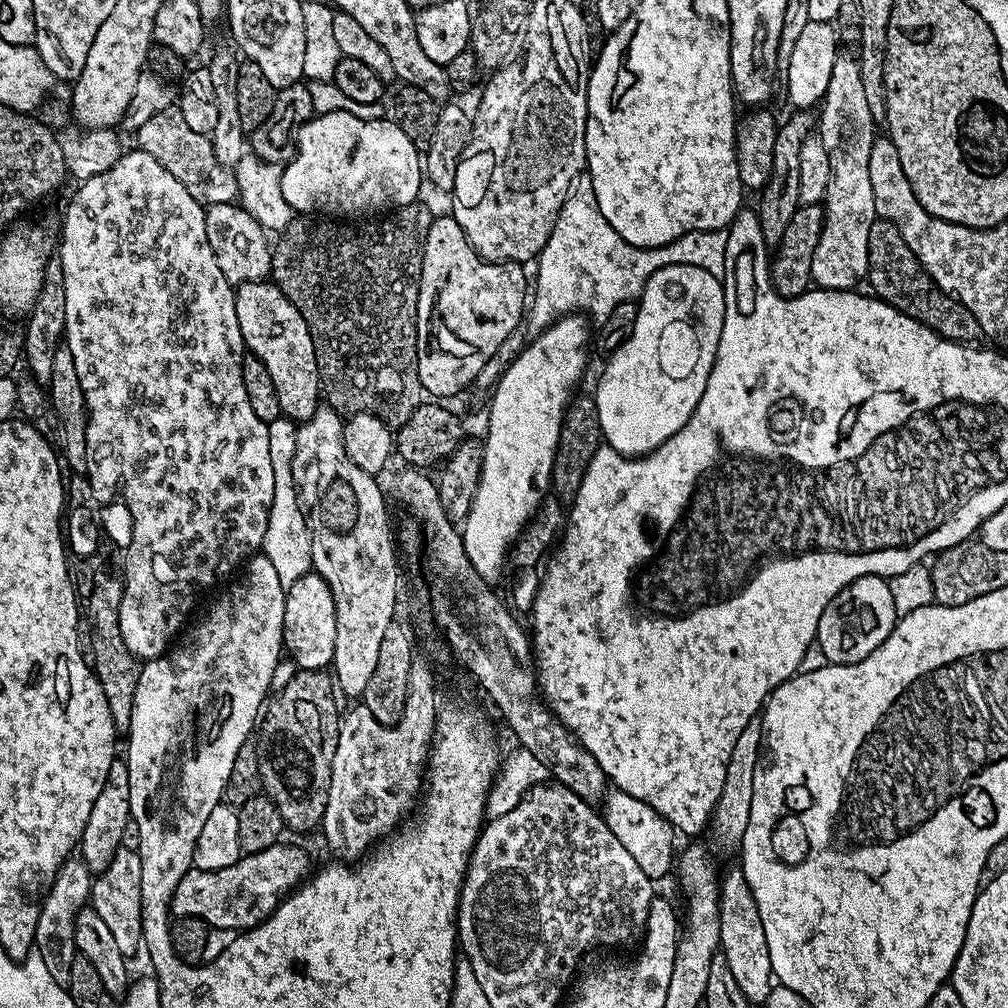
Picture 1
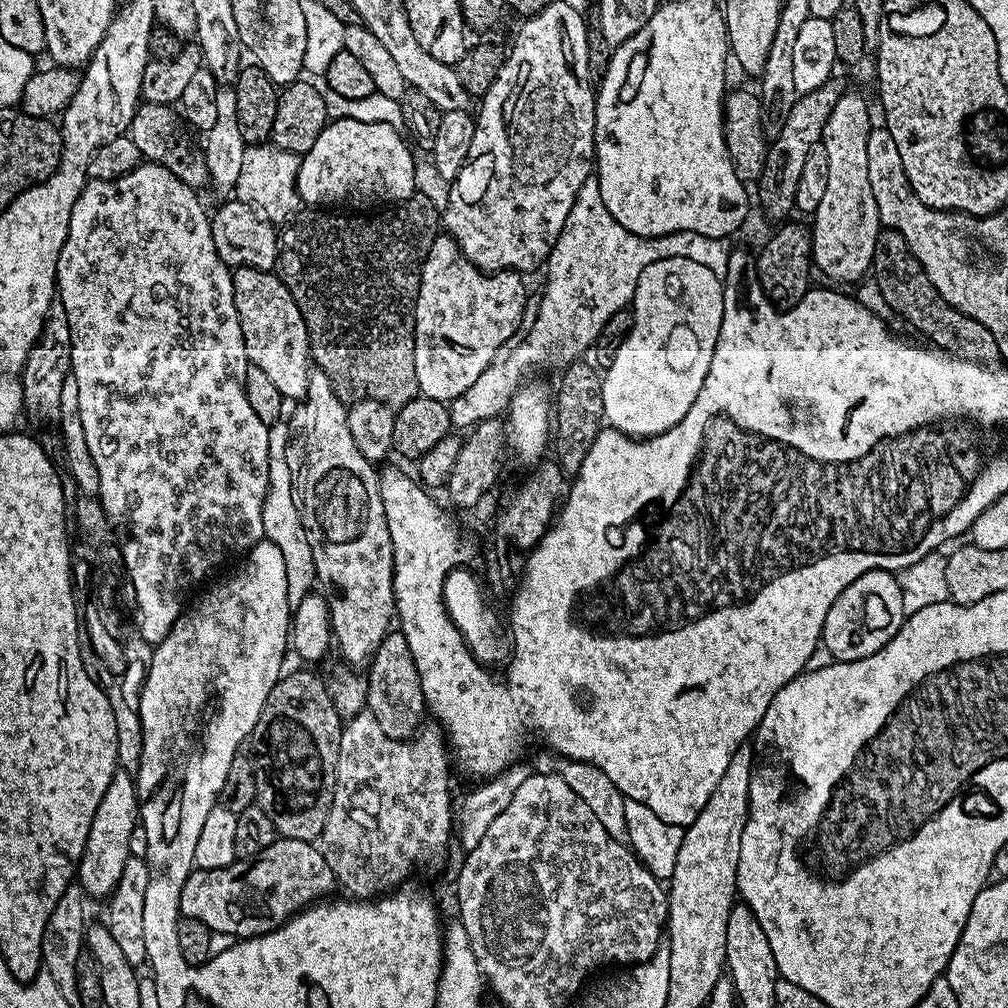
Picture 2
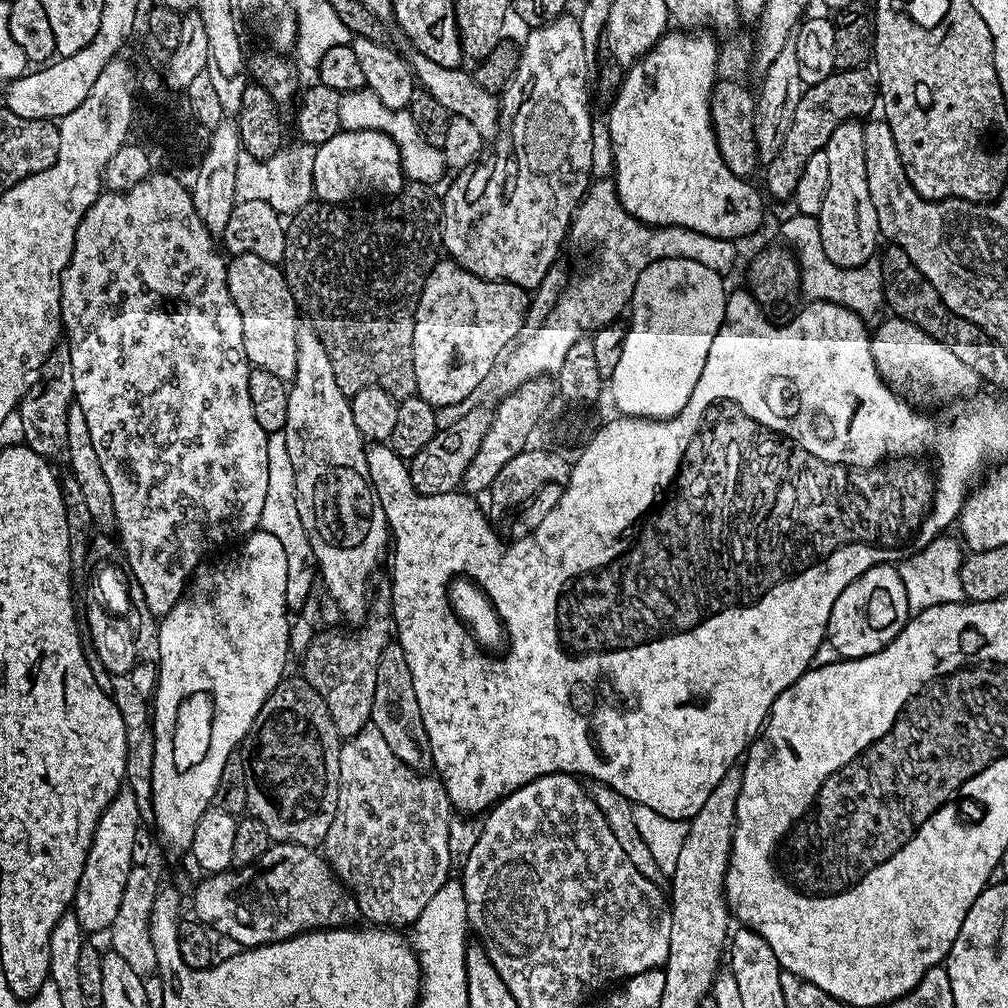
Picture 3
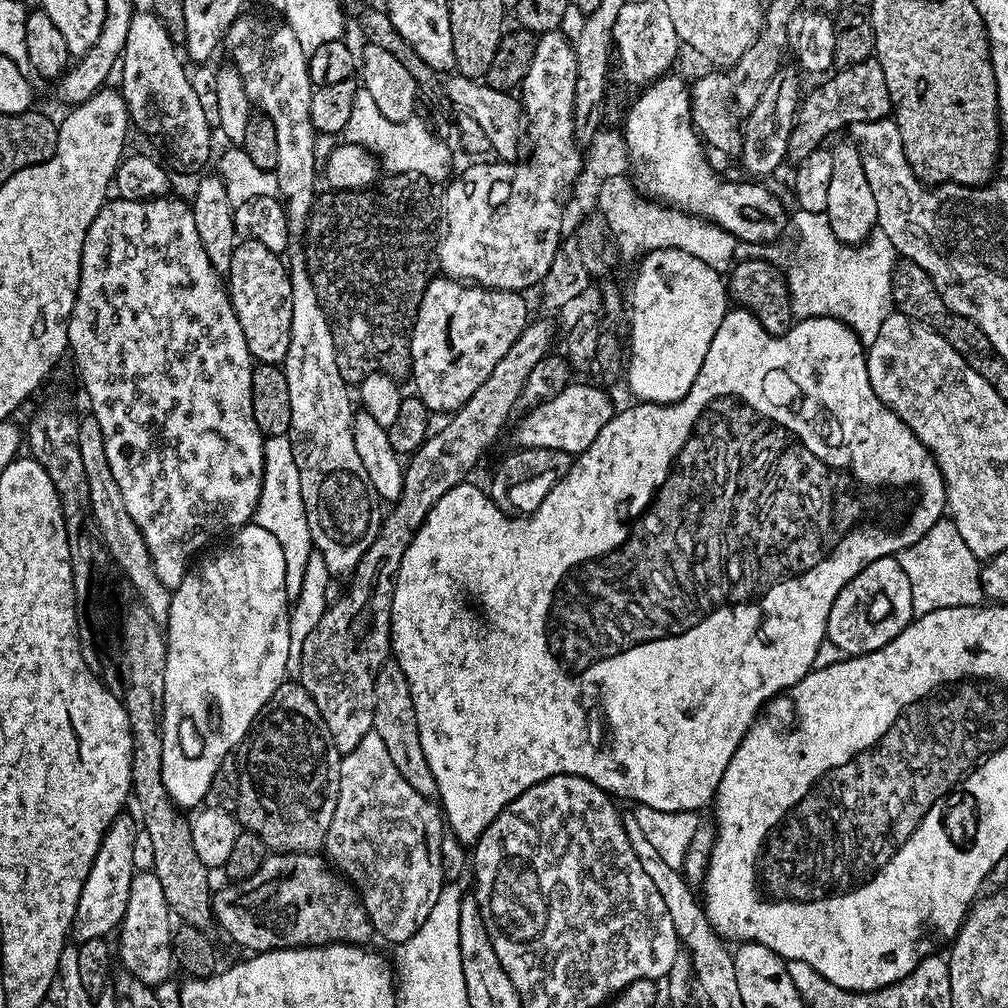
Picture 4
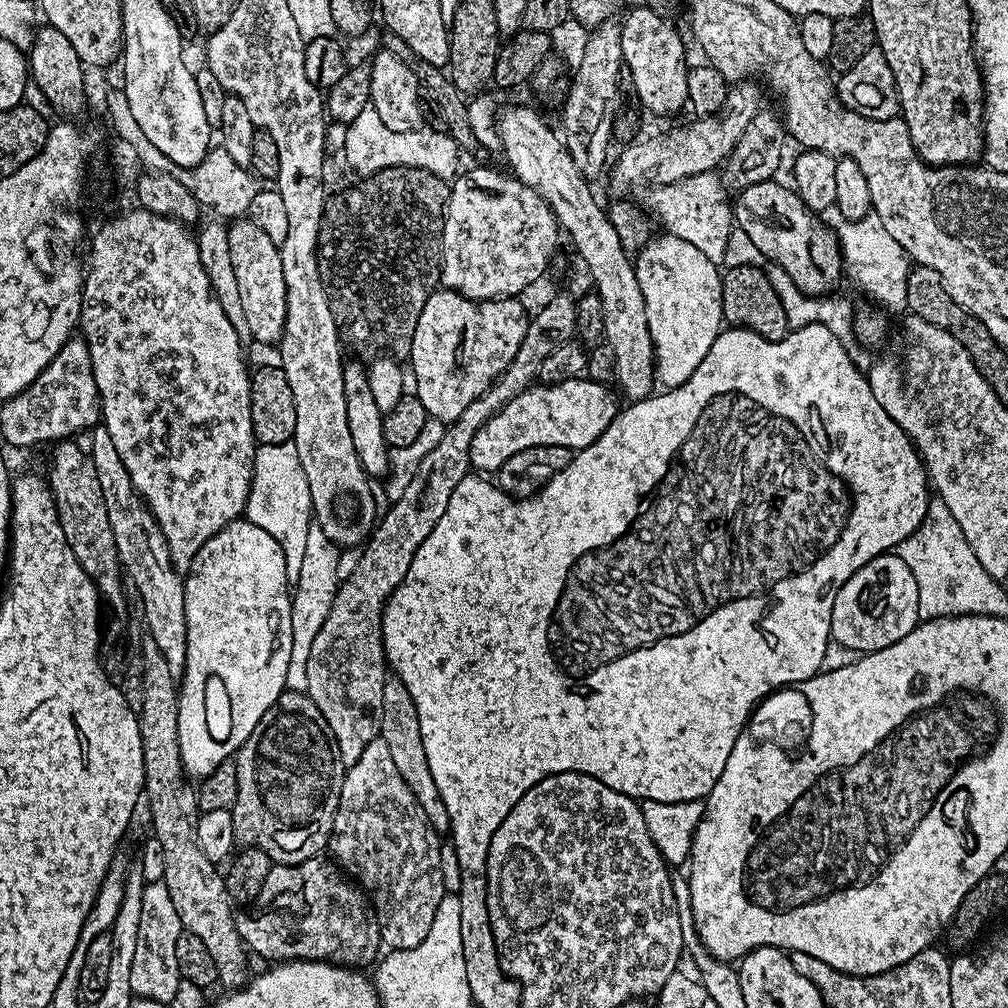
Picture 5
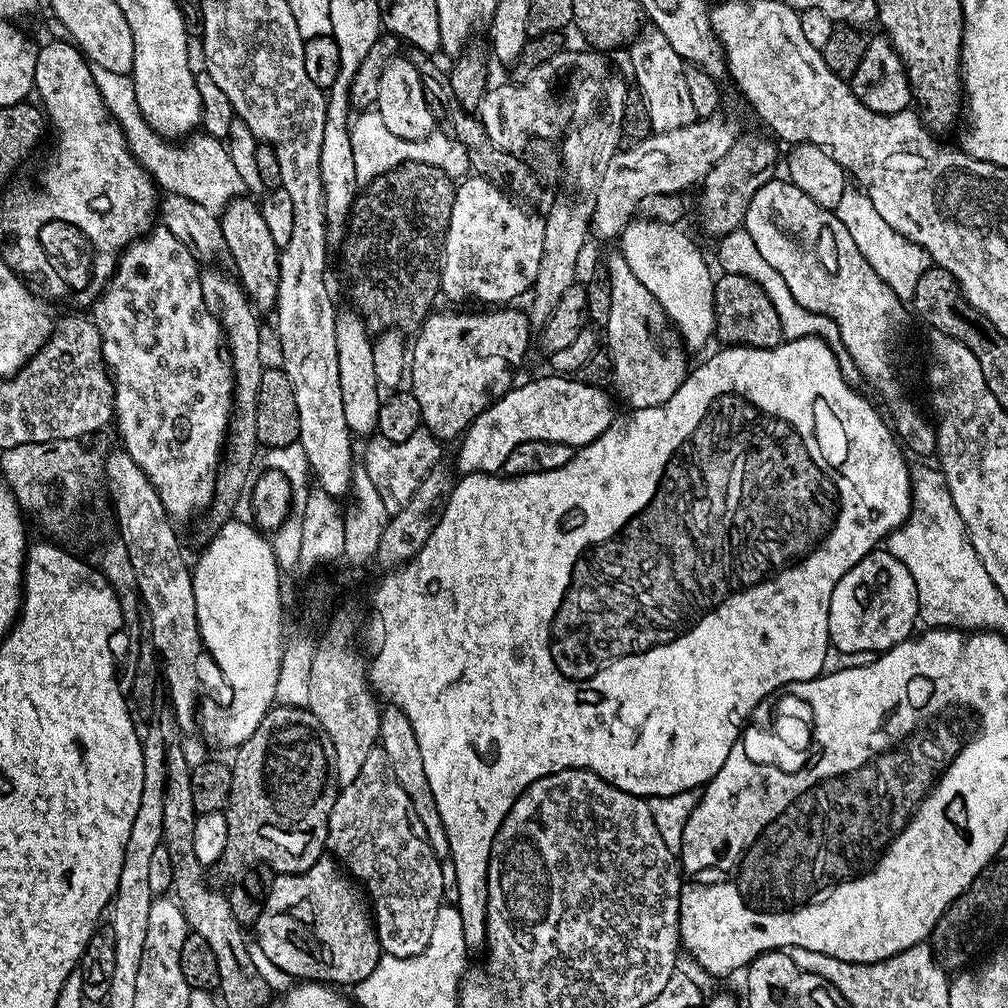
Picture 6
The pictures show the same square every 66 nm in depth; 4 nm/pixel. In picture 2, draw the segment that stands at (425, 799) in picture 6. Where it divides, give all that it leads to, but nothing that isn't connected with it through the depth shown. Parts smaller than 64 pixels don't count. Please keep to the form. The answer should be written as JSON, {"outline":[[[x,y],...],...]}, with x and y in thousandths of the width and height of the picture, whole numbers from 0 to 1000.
{"outline":[[[396,625],[385,626],[379,633],[379,637],[375,637],[375,645],[369,650],[369,657],[363,663],[363,674],[365,676],[364,705],[368,706],[371,712],[375,712],[375,720],[379,720],[379,724],[383,724],[387,732],[404,735],[418,721],[417,705],[420,707],[423,699],[415,673],[415,661],[411,661],[407,640]]]}

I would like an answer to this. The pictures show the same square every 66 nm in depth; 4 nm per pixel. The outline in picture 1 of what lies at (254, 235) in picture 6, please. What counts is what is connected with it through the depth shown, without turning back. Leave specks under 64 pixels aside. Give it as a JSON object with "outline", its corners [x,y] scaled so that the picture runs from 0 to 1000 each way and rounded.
{"outline":[[[253,278],[233,283],[232,289],[242,344],[249,352],[256,354],[268,370],[279,410],[291,419],[308,416],[318,404],[319,386],[312,339],[300,312],[296,312],[294,305],[273,280]]]}

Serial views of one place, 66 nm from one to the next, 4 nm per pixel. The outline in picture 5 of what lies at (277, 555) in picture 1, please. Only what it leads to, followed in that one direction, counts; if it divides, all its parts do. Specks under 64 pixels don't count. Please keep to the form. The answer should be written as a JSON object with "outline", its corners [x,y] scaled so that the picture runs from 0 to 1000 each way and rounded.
{"outline":[[[290,438],[275,440],[258,440],[250,456],[250,481],[241,511],[252,522],[260,522],[276,542],[280,542],[280,554],[284,554],[284,573],[287,580],[294,580],[303,553],[304,534],[312,520],[308,478],[304,478],[304,466],[296,454],[296,442]]]}

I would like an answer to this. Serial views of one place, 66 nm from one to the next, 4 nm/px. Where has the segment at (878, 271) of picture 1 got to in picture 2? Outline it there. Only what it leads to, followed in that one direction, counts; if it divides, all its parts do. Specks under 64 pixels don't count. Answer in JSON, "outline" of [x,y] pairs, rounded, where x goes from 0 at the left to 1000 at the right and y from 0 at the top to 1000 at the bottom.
{"outline":[[[877,226],[870,236],[863,274],[869,277],[869,286],[873,289],[874,296],[907,328],[914,329],[924,344],[967,361],[984,363],[993,356],[990,339],[986,339],[986,331],[982,331],[982,327],[978,327],[974,319],[954,312],[954,308],[942,304],[942,300],[938,300],[938,296],[931,292],[927,280],[923,280],[919,268],[903,248],[899,236],[895,236],[895,232],[888,226]]]}

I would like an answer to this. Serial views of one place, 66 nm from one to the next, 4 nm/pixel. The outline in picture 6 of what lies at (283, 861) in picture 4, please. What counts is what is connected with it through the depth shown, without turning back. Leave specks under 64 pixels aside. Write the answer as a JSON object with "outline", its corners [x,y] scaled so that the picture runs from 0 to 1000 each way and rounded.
{"outline":[[[319,851],[302,865],[284,865],[275,868],[273,872],[266,881],[266,890],[261,890],[258,906],[252,918],[252,936],[260,938],[264,950],[268,950],[268,954],[272,954],[276,962],[298,974],[350,978],[367,970],[379,947],[373,915],[362,886],[342,868],[338,858],[332,852]]]}

